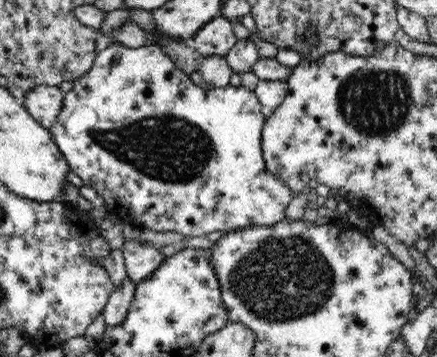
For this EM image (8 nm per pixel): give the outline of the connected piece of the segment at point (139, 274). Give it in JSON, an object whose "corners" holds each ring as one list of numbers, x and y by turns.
{"corners":[[125,239,121,251,127,276,136,283,145,280,166,258,159,246,137,240]]}

